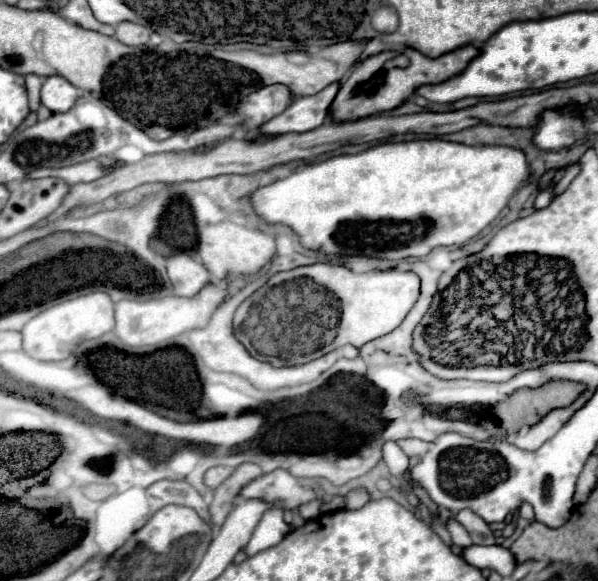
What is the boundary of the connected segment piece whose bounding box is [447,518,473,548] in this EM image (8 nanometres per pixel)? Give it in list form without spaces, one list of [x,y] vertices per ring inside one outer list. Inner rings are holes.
[[[449,518],[449,520],[447,520],[447,530],[449,530],[449,534],[451,534],[453,544],[457,544],[457,546],[461,546],[461,548],[473,544],[469,532],[465,532],[465,528],[461,528],[461,524],[457,524],[457,520]]]

